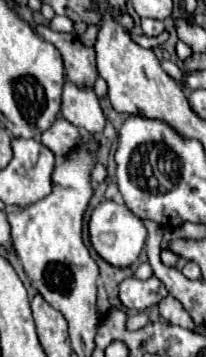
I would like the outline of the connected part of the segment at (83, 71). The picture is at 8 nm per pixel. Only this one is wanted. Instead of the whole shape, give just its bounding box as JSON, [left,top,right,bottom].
[36,25,98,87]

